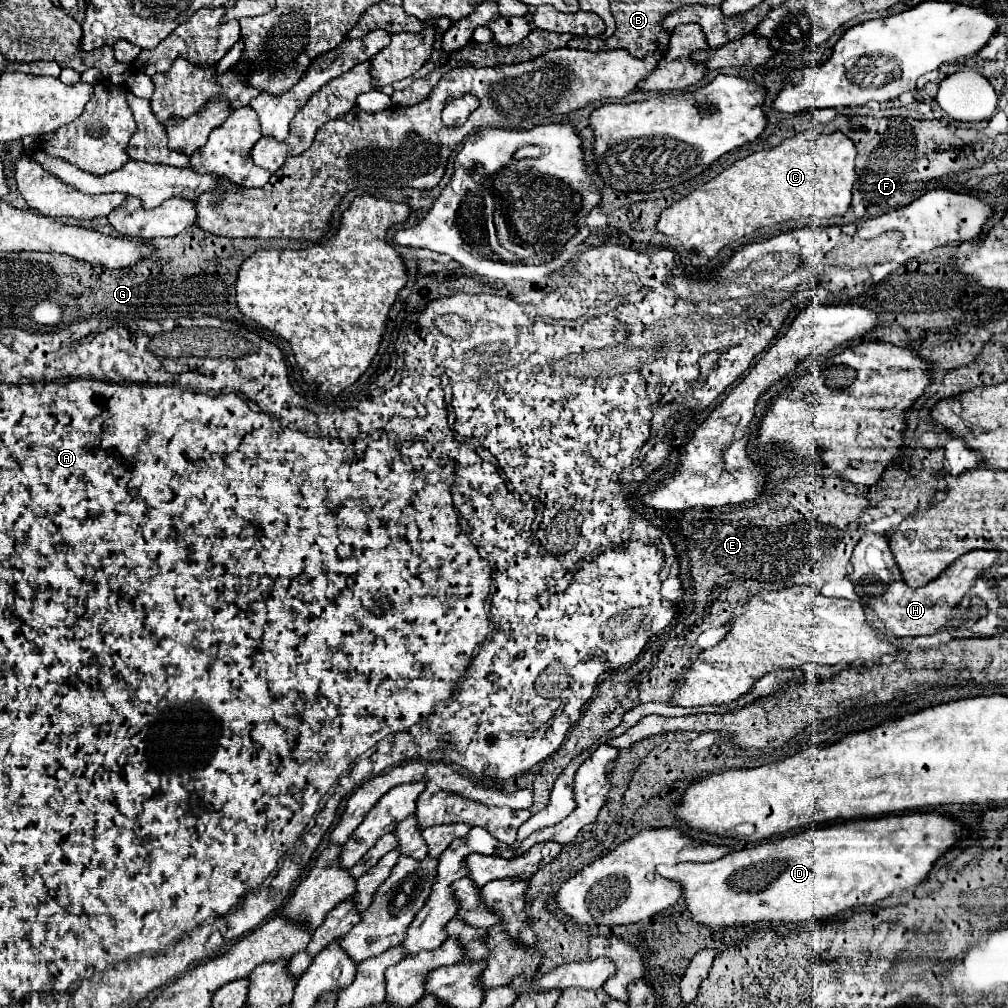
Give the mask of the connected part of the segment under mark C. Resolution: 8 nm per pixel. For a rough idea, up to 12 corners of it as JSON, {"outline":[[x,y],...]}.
{"outline":[[840,131],[798,133],[666,207],[692,265],[760,227],[844,215]]}

